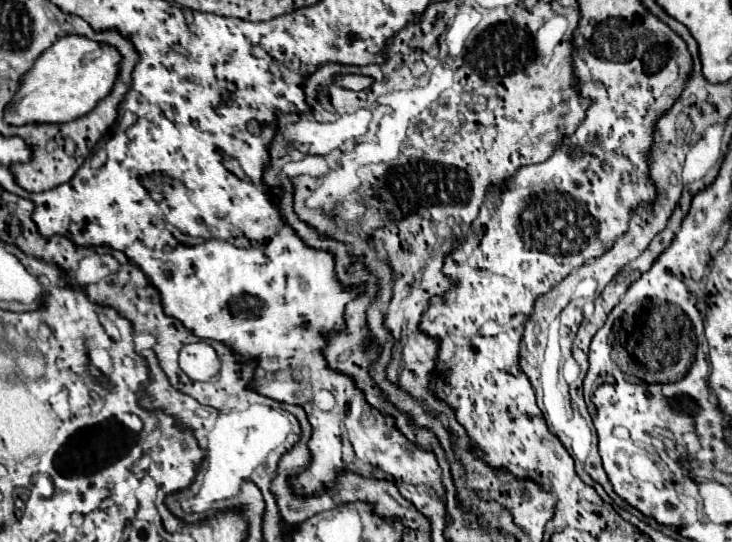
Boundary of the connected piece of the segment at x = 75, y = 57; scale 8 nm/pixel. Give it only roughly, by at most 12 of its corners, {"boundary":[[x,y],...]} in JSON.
{"boundary":[[58,39],[20,77],[4,121],[68,123],[112,91],[120,55]]}

